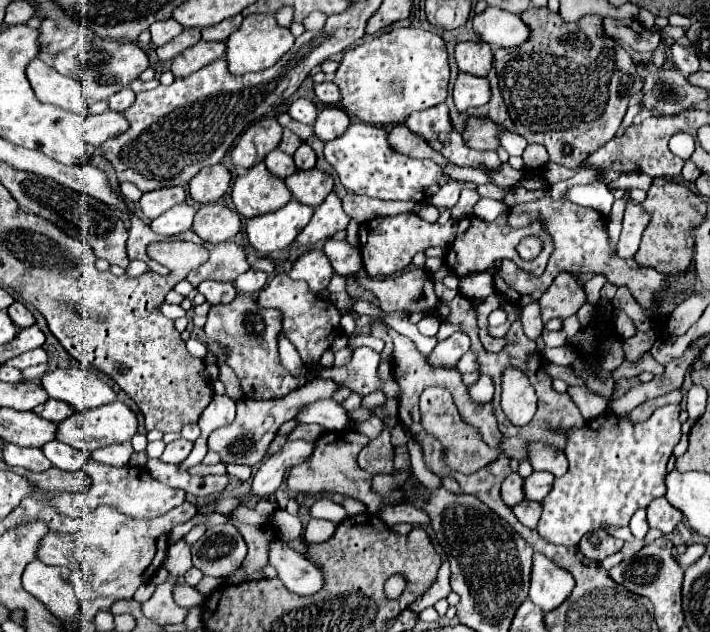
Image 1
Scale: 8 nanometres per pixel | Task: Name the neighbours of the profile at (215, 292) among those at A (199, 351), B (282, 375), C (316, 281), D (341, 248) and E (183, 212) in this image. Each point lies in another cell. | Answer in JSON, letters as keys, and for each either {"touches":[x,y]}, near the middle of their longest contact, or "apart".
{"A":"apart","B":{"touches":[225,303]},"C":"apart","D":"apart","E":"apart"}

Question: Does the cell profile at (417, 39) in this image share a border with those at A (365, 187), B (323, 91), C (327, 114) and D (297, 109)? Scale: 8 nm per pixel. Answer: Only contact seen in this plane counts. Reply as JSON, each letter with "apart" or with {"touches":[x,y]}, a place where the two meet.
{"A":{"touches":[368,123]},"B":{"touches":[338,89]},"C":{"touches":[346,111]},"D":"apart"}

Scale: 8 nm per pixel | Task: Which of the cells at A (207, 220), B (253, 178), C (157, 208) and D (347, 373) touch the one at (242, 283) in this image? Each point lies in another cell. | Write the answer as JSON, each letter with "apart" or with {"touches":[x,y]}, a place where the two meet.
{"A":"apart","B":"apart","C":"apart","D":"apart"}

